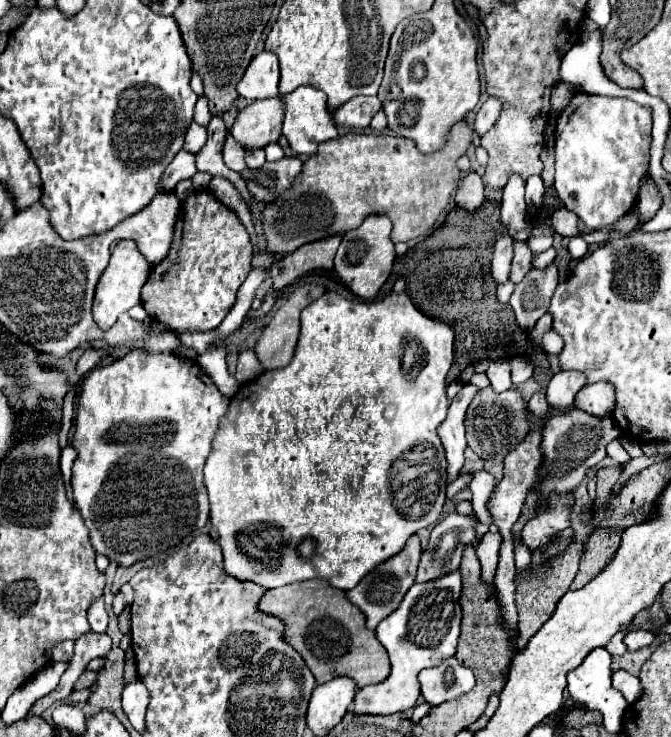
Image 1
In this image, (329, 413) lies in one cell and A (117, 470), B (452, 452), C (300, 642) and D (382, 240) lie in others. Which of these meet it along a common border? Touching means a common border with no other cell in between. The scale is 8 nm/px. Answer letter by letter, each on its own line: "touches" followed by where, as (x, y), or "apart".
A: touches (207, 458)
B: touches (441, 443)
C: touches (309, 579)
D: touches (368, 300)

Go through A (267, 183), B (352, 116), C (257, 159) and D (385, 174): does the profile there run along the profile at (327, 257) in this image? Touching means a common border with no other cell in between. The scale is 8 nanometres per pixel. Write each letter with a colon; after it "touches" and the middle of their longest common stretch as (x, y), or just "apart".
A: apart
B: apart
C: apart
D: touches (310, 242)

